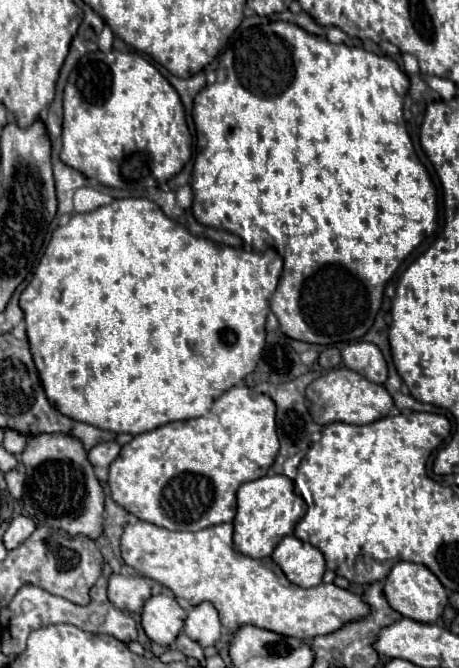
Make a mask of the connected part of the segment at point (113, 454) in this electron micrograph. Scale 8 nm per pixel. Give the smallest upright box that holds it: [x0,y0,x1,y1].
[88,441,120,467]

